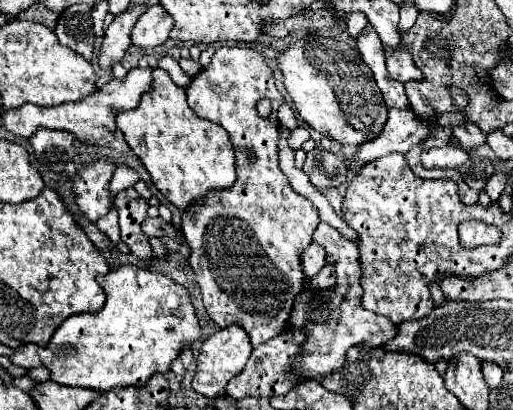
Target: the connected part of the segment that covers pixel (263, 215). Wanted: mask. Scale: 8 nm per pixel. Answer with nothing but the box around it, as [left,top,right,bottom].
[181,47,319,347]

